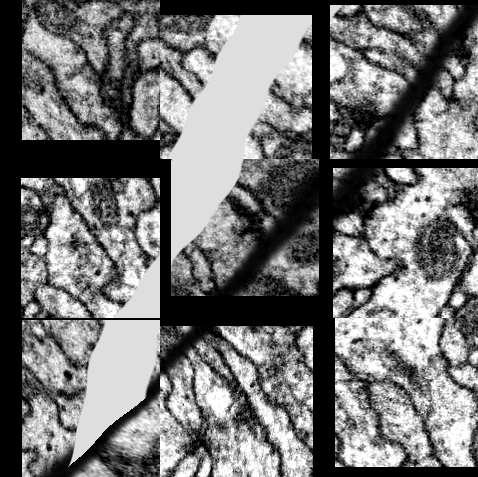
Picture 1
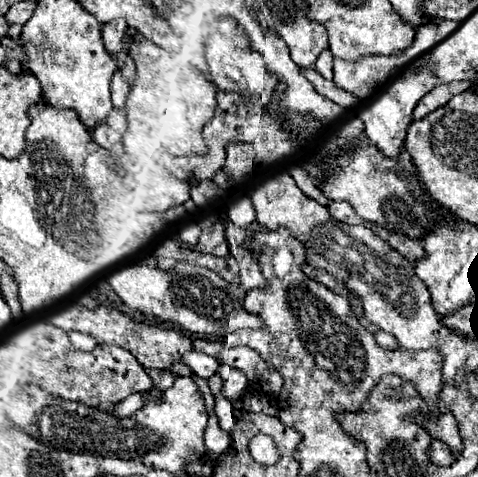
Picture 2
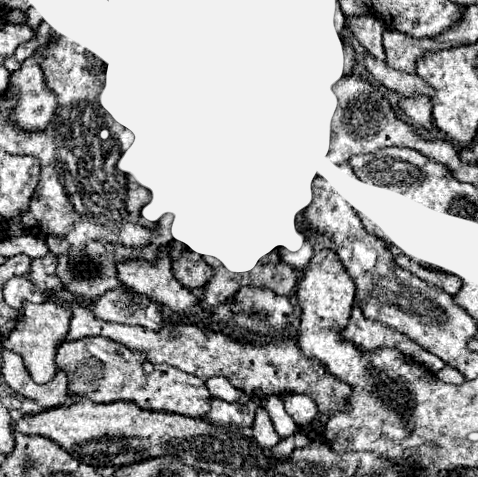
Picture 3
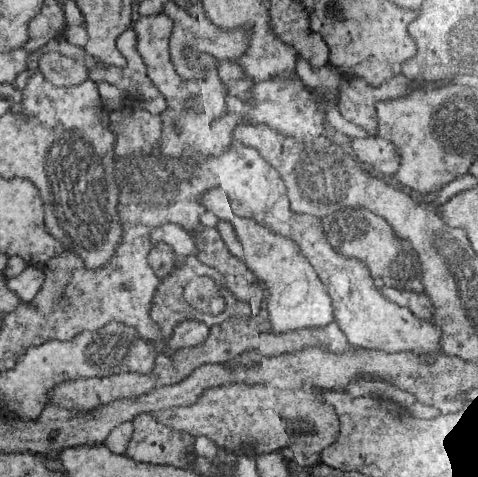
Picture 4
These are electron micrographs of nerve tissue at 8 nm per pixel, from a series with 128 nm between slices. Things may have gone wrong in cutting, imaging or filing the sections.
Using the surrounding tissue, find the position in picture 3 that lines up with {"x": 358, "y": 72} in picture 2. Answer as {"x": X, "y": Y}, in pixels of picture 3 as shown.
{"x": 406, "y": 54}

